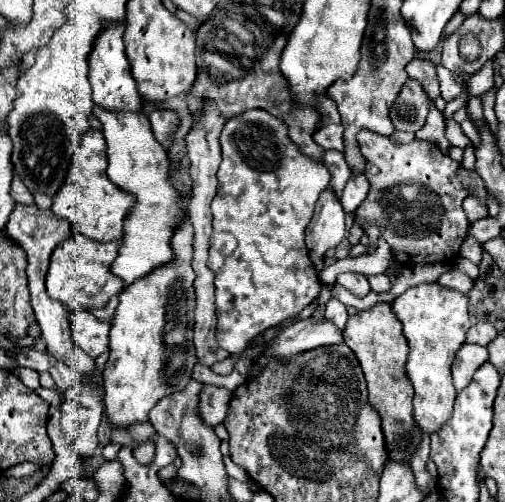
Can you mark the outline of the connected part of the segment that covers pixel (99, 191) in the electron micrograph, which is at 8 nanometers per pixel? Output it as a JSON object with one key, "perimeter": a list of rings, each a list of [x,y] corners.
{"perimeter":[[[89,129],[81,138],[81,145],[71,159],[67,181],[53,199],[51,211],[69,219],[79,235],[89,235],[95,241],[111,241],[123,237],[123,223],[135,207],[135,195],[123,191],[107,177],[107,143],[103,131]]]}

